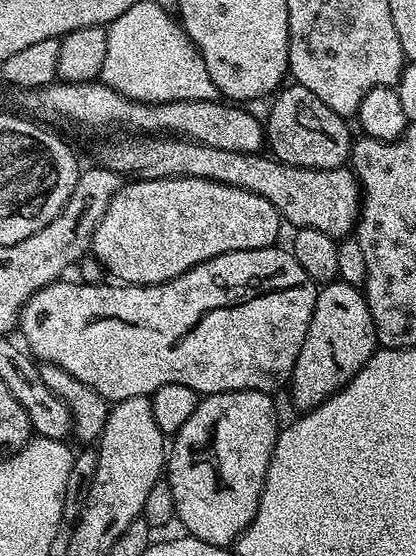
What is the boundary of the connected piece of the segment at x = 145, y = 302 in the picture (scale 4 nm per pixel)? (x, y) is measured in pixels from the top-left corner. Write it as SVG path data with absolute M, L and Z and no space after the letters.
M272 245L220 254L154 286L92 286L80 280L58 280L35 292L21 309L19 331L34 359L61 366L63 372L71 372L75 380L95 388L110 404L151 396L163 384L187 384L199 396L232 390L273 394L280 386L290 385L319 289L288 249L277 249Z

